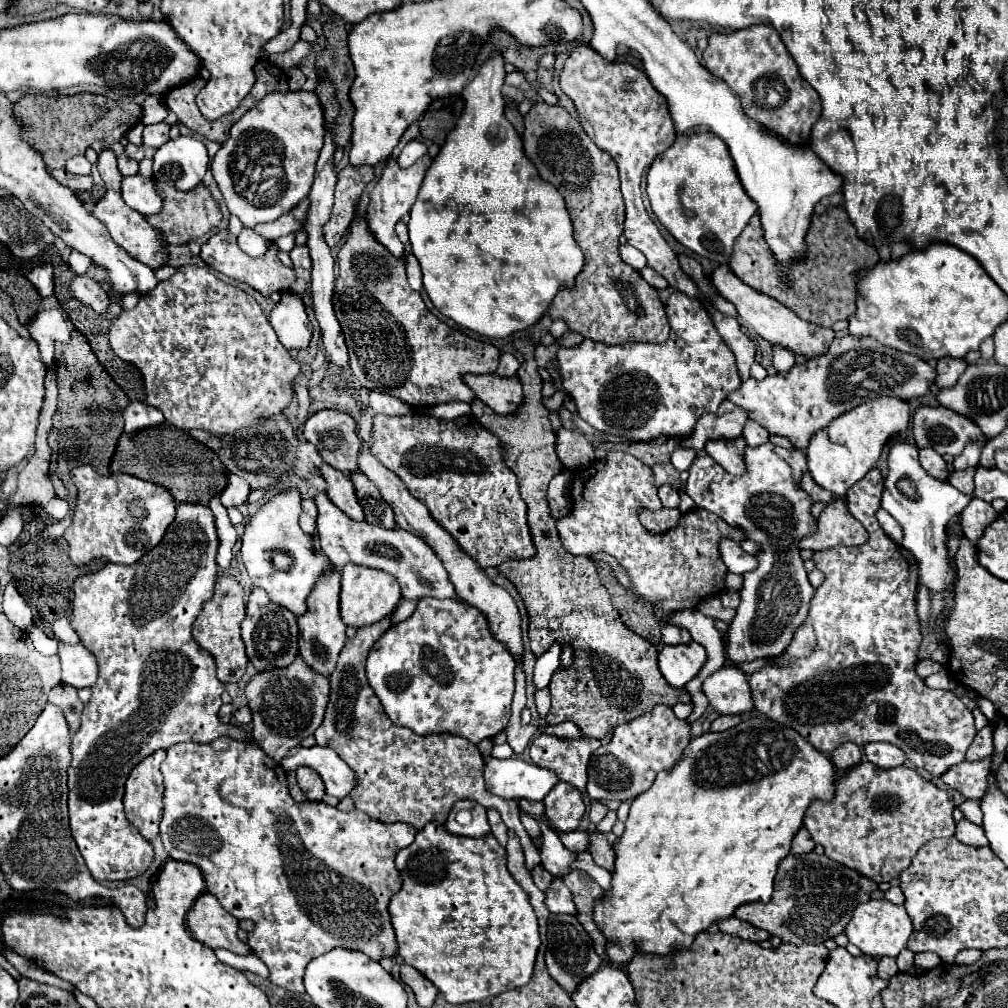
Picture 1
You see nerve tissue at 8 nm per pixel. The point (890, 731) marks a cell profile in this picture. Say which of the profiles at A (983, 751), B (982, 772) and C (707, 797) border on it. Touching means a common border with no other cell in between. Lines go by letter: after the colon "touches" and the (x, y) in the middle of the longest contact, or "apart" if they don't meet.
A: touches (969, 745)
B: touches (952, 766)
C: touches (797, 732)

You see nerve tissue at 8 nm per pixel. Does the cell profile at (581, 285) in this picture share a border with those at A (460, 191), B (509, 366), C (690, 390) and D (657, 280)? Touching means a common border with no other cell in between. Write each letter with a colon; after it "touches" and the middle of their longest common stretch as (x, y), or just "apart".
A: touches (568, 215)
B: apart
C: touches (637, 341)
D: touches (647, 282)

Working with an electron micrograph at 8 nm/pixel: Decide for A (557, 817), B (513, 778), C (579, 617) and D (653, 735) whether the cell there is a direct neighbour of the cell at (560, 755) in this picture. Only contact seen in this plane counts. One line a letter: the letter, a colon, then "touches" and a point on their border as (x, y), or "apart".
A: touches (572, 784)
B: touches (547, 768)
C: touches (592, 737)
D: touches (587, 767)

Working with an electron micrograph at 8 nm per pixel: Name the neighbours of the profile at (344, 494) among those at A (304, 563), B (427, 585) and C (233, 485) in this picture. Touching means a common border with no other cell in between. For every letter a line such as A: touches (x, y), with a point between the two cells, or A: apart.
A: apart
B: touches (341, 509)
C: apart

